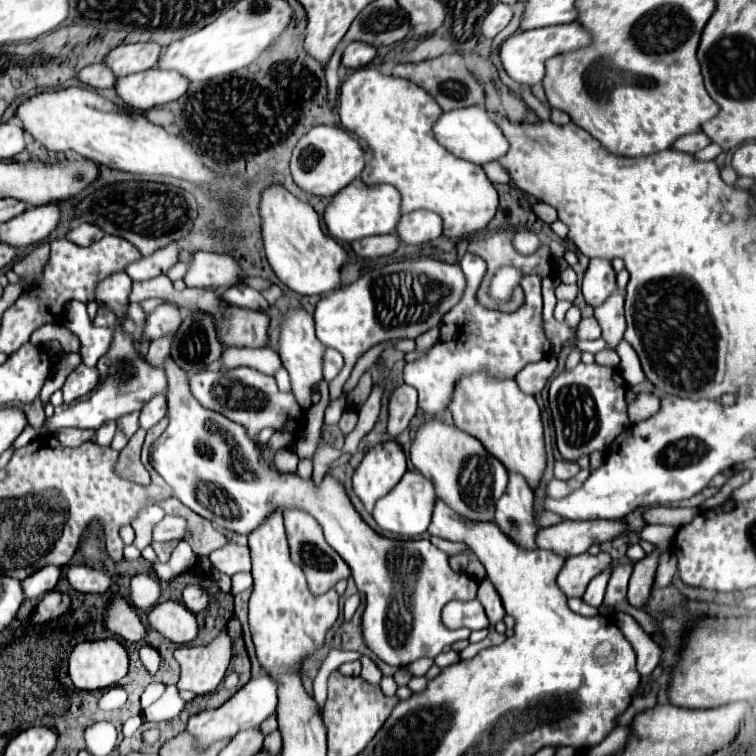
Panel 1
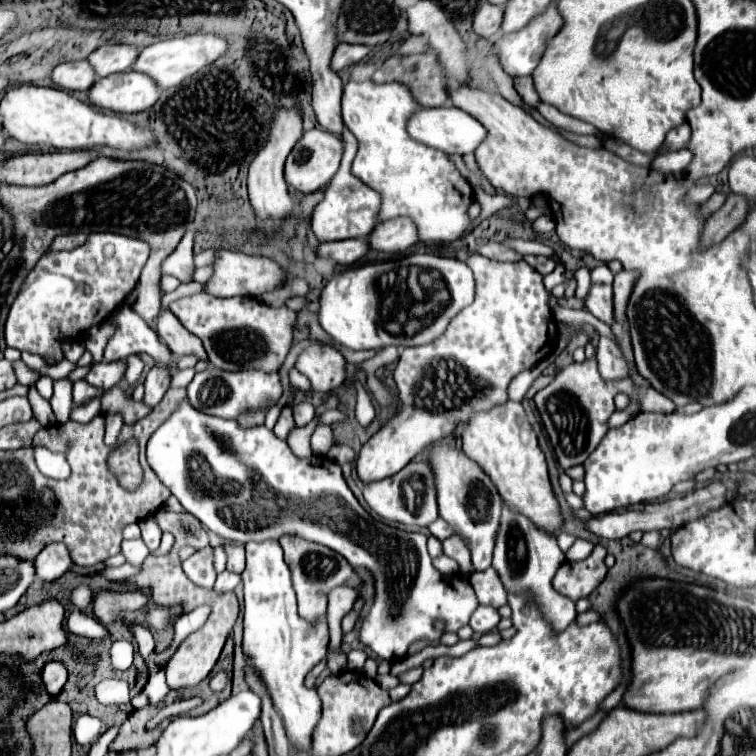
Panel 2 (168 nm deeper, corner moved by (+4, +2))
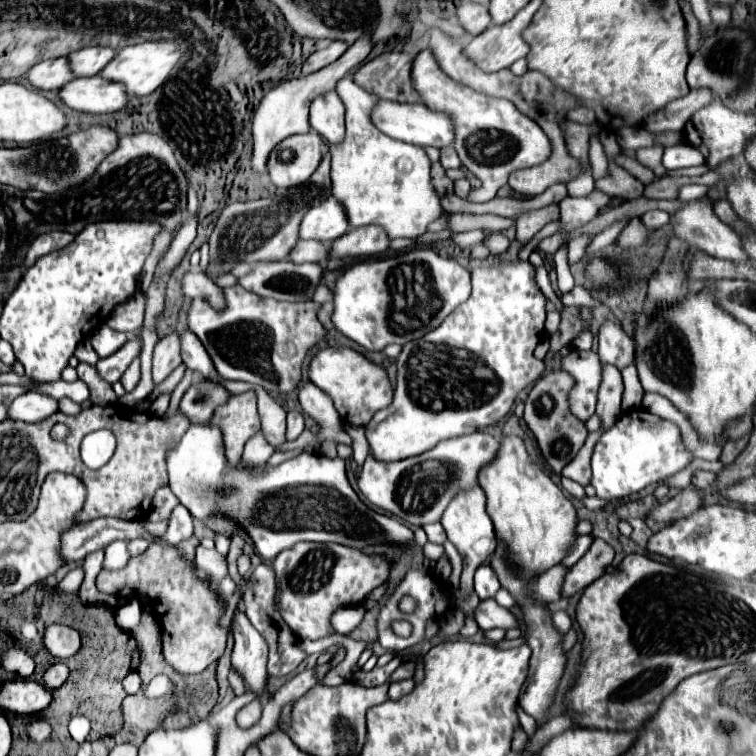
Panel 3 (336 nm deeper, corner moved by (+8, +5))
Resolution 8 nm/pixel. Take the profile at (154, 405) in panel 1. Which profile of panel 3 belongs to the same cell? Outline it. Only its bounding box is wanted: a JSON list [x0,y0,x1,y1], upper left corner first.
[152,333,182,383]

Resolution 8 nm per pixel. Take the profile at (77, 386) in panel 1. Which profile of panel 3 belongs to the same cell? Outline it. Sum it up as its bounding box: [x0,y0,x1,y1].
[96,337,142,383]

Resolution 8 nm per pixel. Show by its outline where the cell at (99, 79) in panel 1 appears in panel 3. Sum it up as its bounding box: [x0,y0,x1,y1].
[24,57,74,91]

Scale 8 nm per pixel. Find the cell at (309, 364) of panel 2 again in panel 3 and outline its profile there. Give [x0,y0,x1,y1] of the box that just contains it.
[308,347,394,425]

